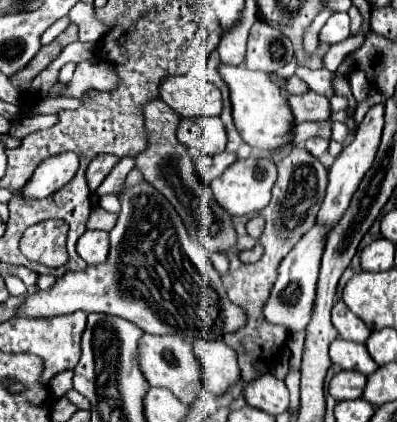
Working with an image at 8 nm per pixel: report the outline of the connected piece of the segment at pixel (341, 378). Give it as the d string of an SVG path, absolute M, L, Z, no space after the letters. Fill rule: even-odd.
M349 370L349 372L337 372L331 382L329 382L329 394L335 400L355 400L363 394L365 388L365 380L367 376L357 372L357 370Z

